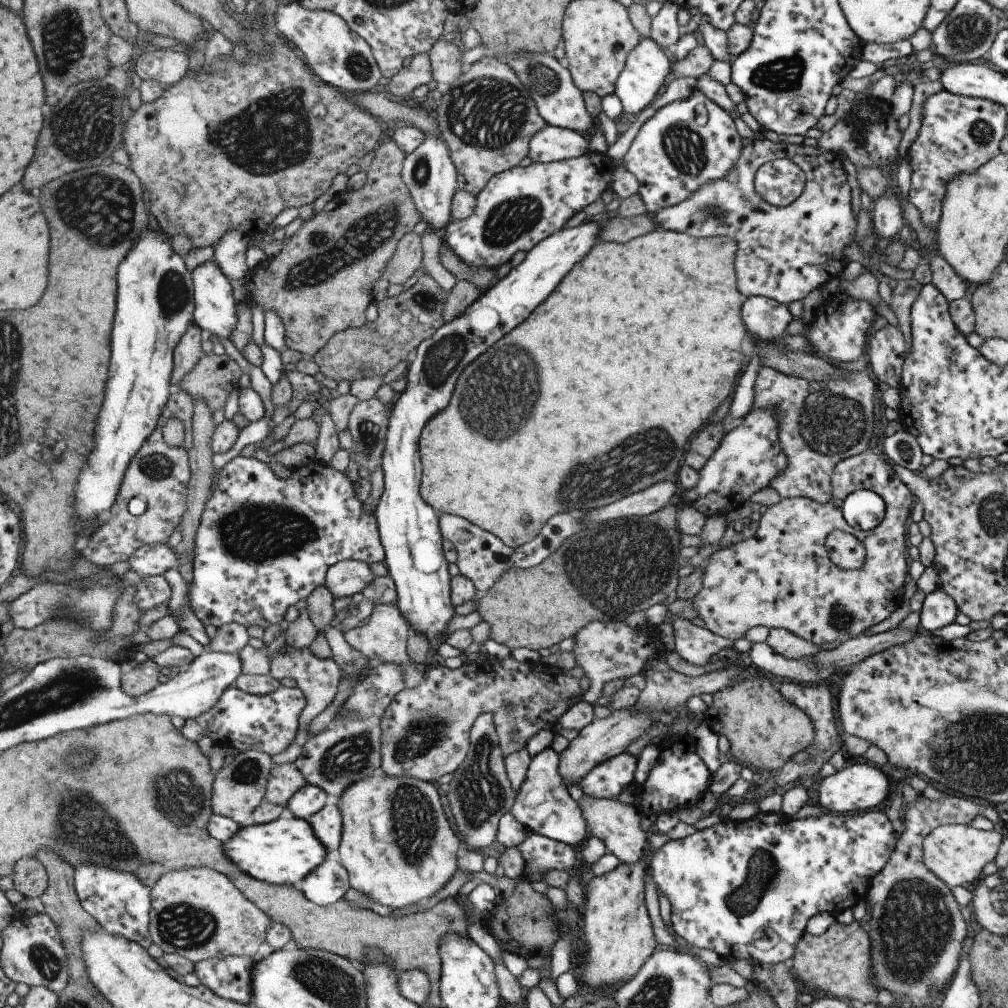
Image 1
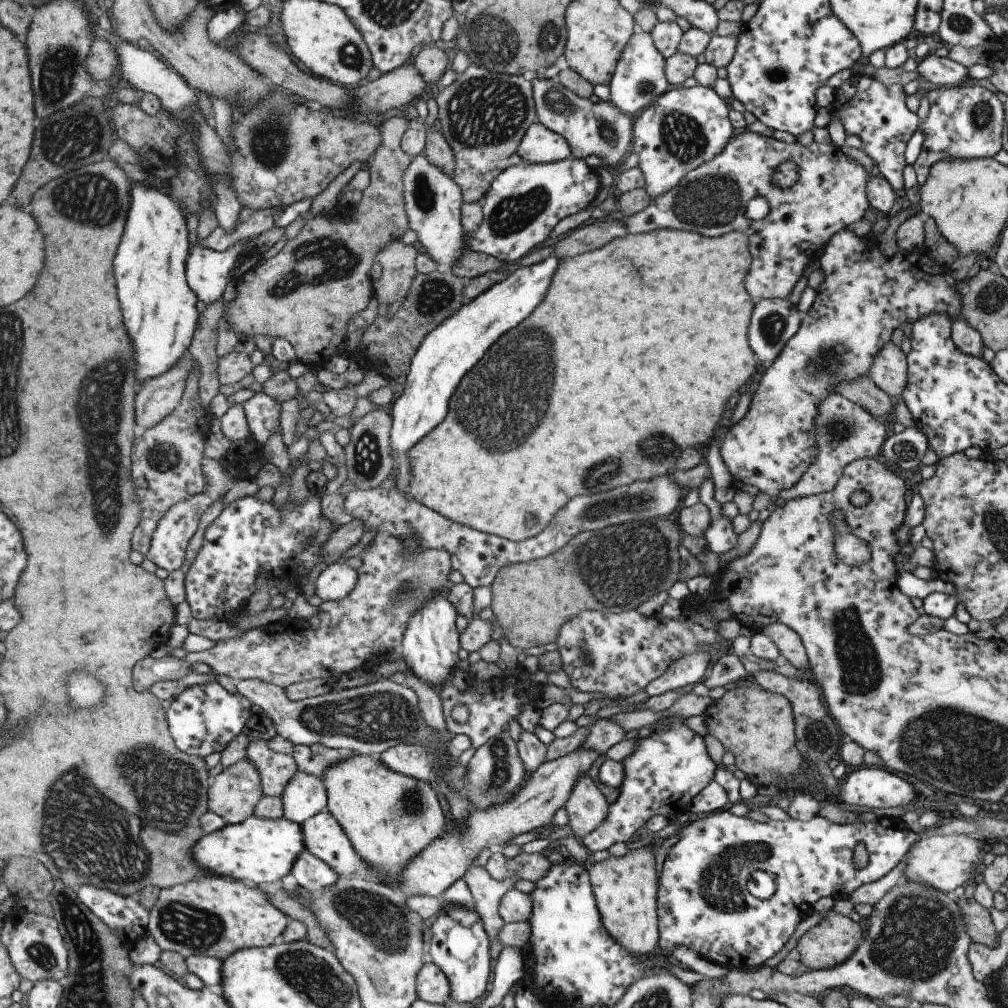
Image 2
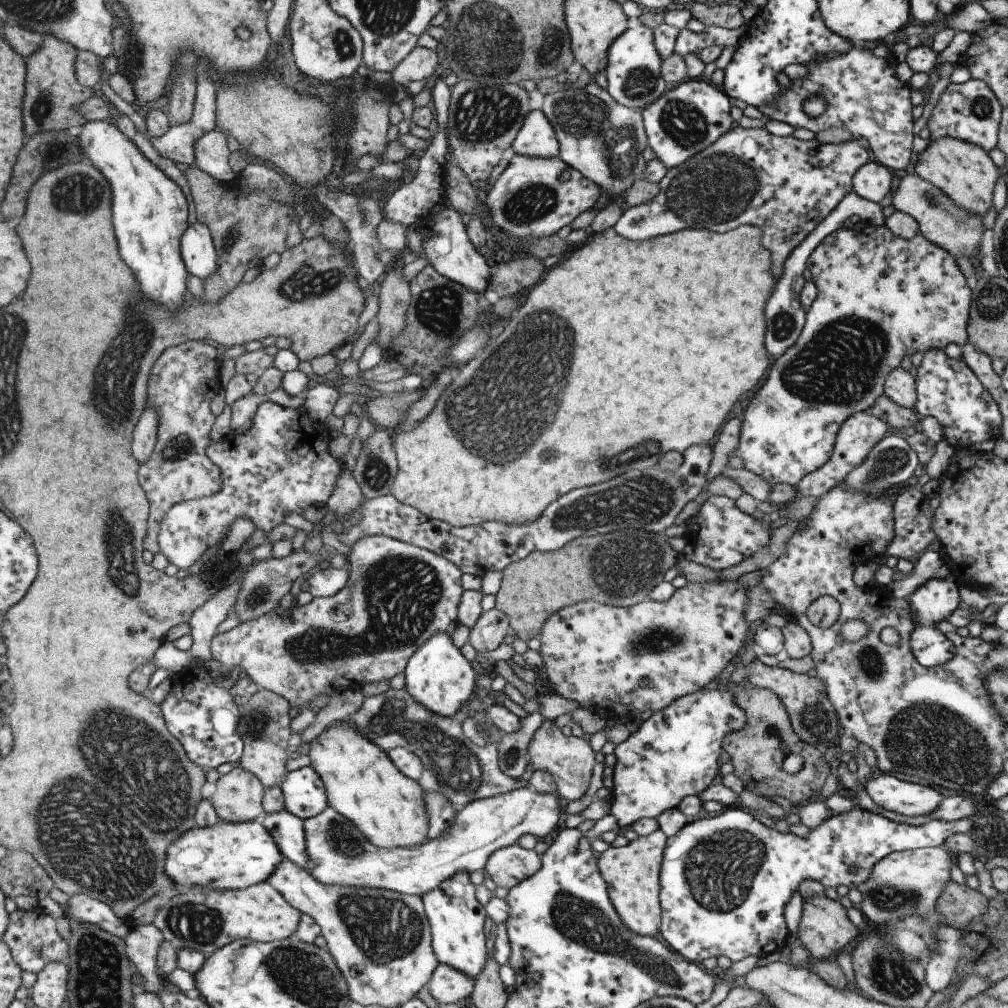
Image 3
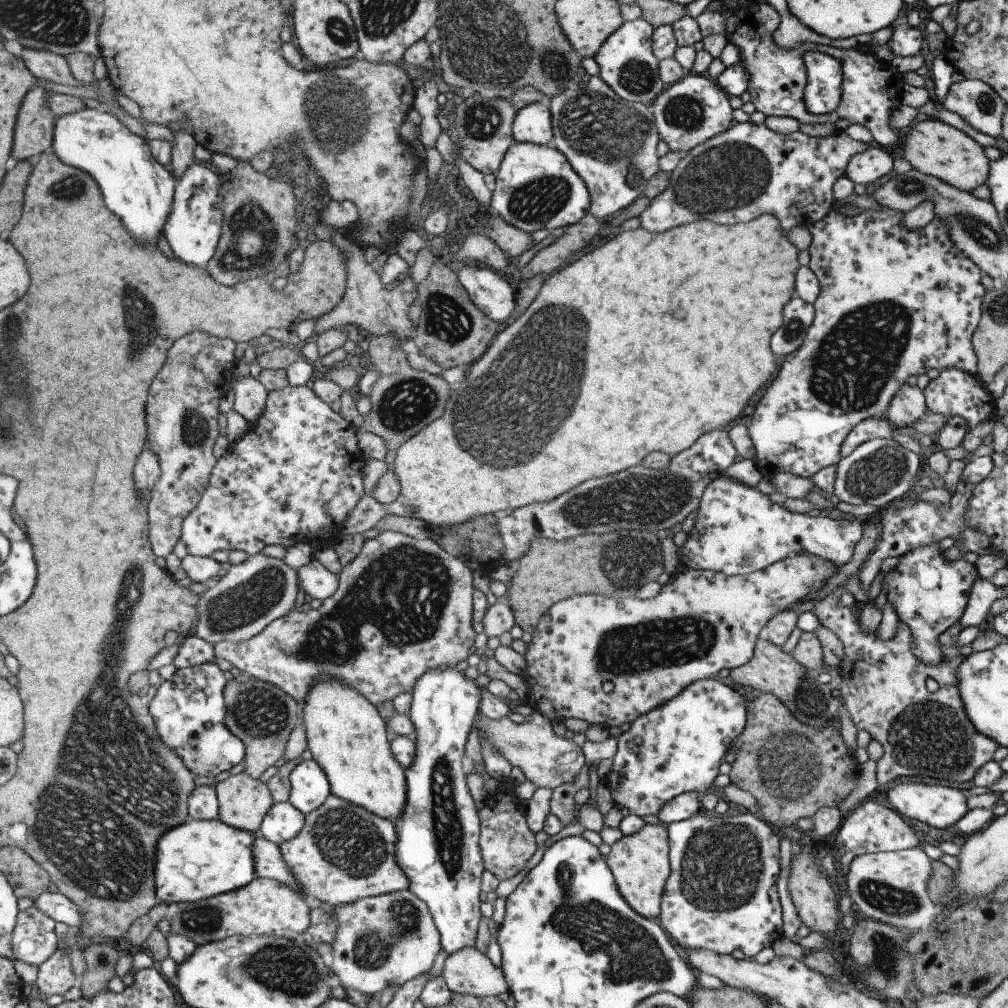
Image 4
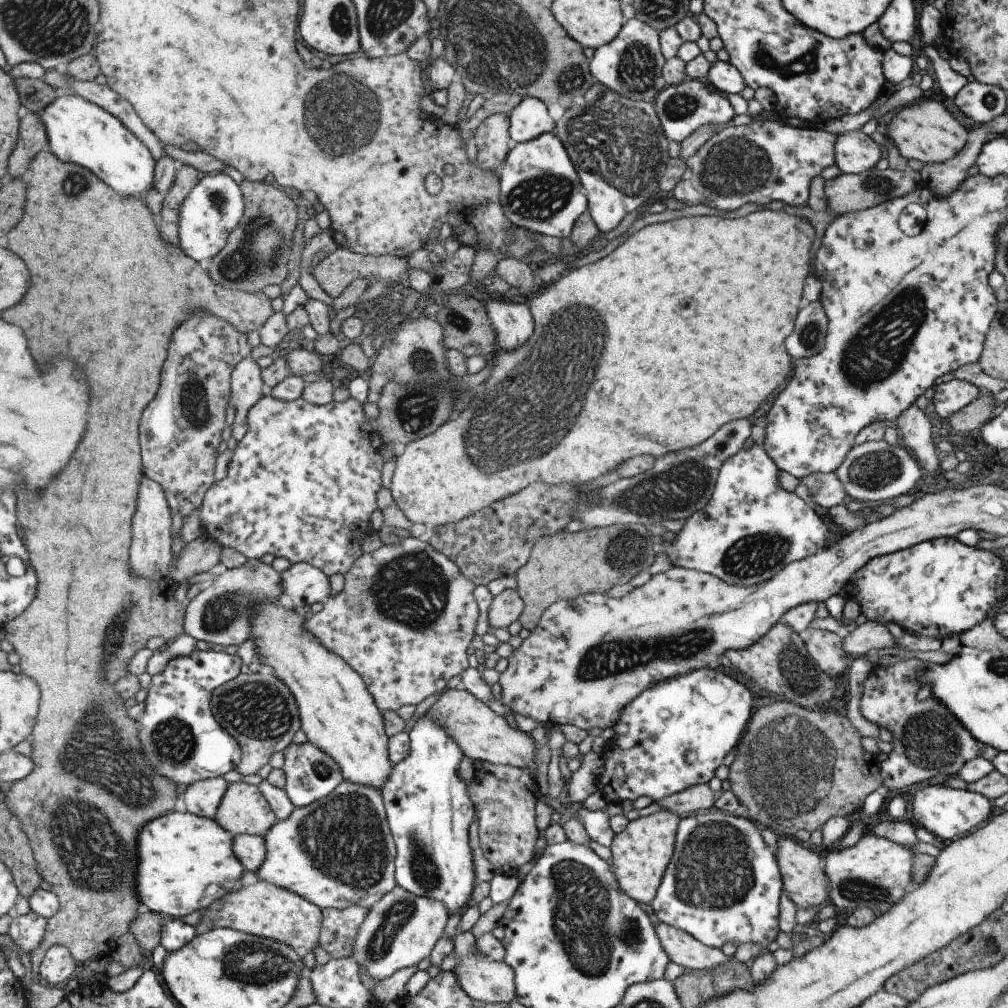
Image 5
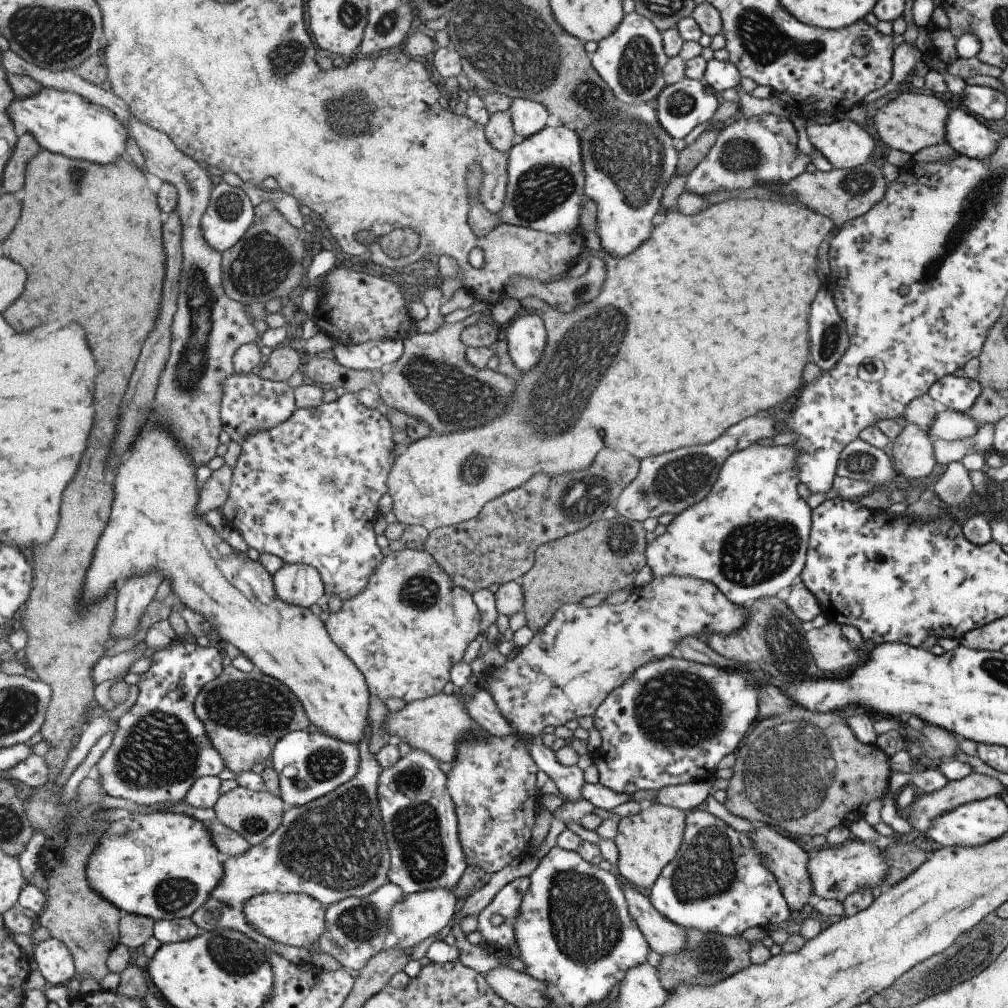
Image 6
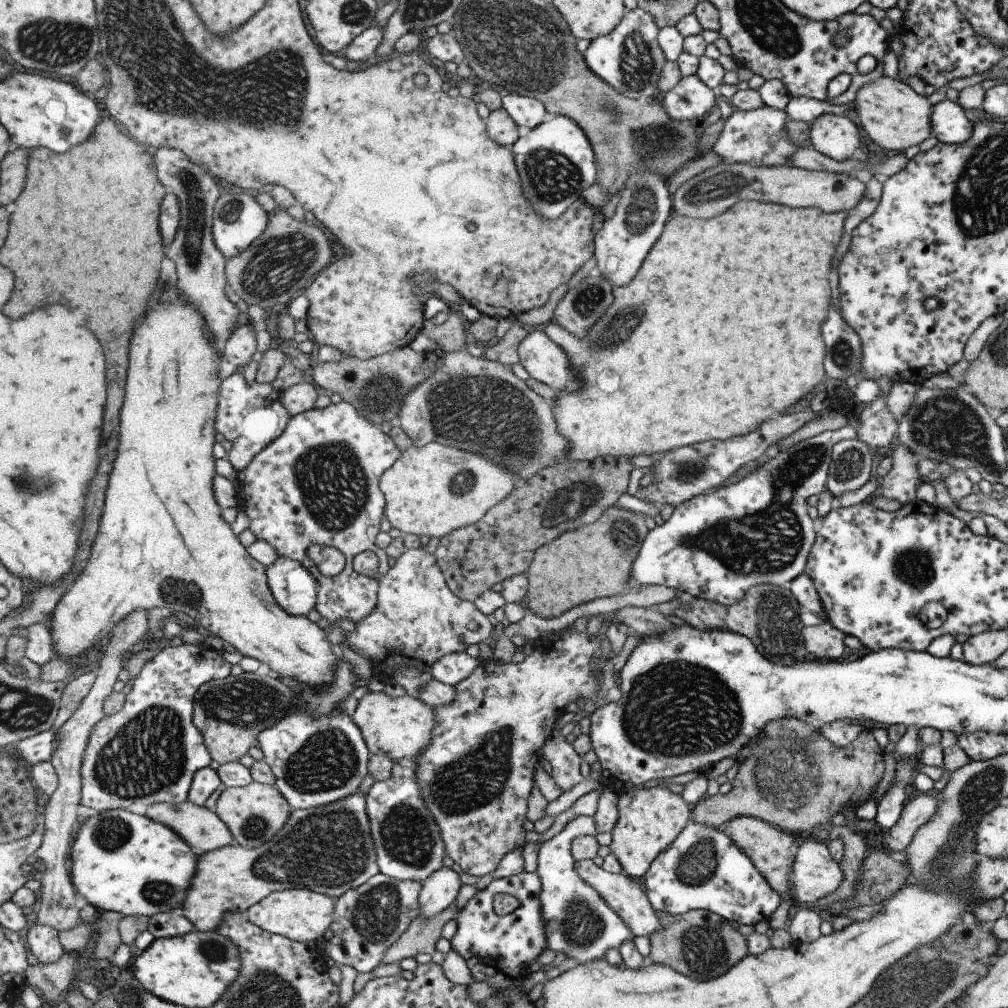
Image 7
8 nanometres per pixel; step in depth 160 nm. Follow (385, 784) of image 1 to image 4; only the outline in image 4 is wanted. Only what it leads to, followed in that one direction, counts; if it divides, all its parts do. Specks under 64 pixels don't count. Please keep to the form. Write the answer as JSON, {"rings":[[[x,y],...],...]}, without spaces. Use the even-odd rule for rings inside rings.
{"rings":[[[323,677],[304,702],[302,720],[312,758],[326,770],[332,794],[388,818],[396,826],[406,810],[409,784],[404,766],[394,755],[387,722],[376,704],[354,686]]]}

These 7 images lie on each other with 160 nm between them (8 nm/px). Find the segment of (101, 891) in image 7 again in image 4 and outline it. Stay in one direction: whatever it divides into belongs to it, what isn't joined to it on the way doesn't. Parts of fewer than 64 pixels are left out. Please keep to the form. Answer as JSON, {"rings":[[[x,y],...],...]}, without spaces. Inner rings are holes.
{"rings":[[[220,818],[193,819],[163,834],[155,865],[157,894],[161,903],[194,903],[243,888],[257,878],[254,846],[258,836],[224,823]]]}

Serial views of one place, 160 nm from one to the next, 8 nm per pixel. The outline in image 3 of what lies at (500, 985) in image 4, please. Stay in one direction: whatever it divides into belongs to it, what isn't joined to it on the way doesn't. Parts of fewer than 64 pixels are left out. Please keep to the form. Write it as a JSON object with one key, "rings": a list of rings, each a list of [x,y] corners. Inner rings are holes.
{"rings":[[[438,963],[431,973],[429,992],[436,1002],[456,1004],[470,996],[473,986],[474,980],[471,977],[456,971],[452,966]]]}

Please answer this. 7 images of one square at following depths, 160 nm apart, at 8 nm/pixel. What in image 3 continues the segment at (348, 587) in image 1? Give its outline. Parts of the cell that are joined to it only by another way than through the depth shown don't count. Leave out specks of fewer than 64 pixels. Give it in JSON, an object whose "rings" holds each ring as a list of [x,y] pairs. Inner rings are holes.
{"rings":[[[347,566],[320,567],[314,575],[310,574],[307,582],[313,597],[330,597],[341,592],[350,582],[350,570]]]}

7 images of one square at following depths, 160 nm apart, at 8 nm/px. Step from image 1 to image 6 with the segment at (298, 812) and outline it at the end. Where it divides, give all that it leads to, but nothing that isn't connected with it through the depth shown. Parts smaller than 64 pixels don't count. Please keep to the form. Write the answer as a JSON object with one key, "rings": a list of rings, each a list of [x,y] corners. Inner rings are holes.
{"rings":[[[320,730],[290,732],[273,749],[272,766],[279,773],[279,794],[288,808],[309,805],[349,782],[359,772],[357,743],[347,742]]]}

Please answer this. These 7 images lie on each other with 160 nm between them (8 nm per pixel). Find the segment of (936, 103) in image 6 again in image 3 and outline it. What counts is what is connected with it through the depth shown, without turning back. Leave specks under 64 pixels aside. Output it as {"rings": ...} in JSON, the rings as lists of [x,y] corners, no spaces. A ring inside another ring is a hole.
{"rings":[[[951,137],[929,141],[918,155],[913,168],[924,181],[942,190],[956,205],[962,206],[968,213],[977,213],[982,217],[991,205],[991,193],[997,180],[997,172],[1001,171],[993,165],[987,152],[980,146]]]}

